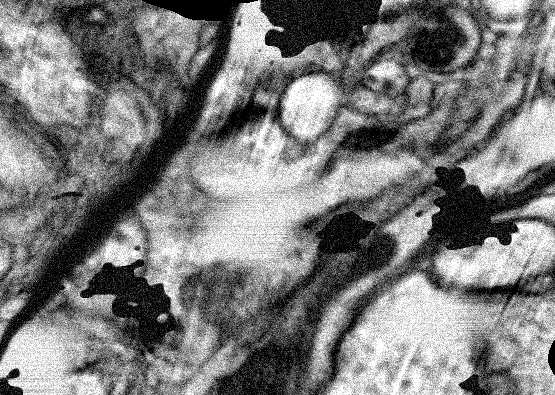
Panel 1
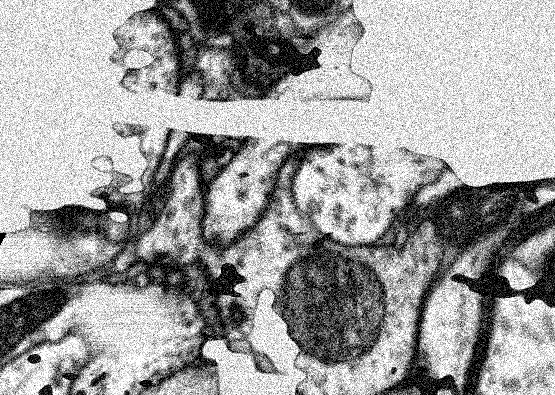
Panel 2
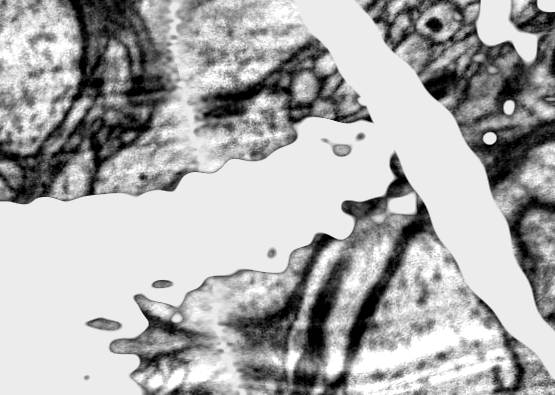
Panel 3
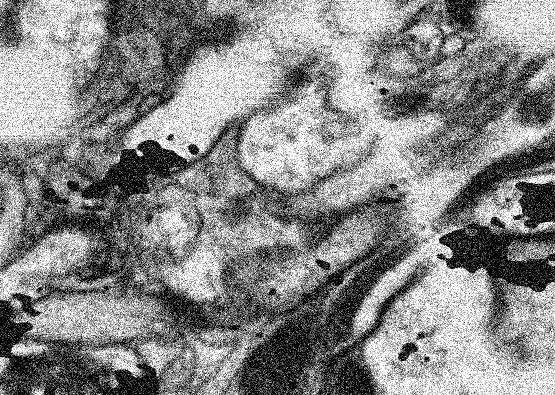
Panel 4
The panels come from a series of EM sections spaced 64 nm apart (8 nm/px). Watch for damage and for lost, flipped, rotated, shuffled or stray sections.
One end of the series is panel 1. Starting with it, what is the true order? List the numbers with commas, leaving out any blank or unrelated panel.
1, 4, 3, 2

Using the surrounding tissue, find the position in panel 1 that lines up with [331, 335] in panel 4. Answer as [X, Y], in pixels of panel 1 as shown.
[292, 385]

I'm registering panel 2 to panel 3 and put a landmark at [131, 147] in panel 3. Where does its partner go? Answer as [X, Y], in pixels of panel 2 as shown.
[226, 169]

